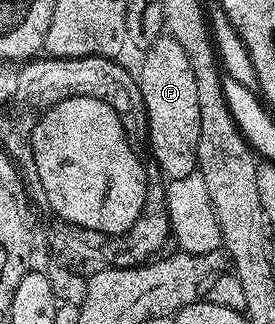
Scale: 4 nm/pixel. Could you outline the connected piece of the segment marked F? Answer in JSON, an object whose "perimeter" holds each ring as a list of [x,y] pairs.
{"perimeter":[[[167,34],[155,40],[145,56],[138,79],[146,102],[151,159],[168,180],[186,178],[186,174],[197,171],[199,112],[194,72],[182,46]]]}

